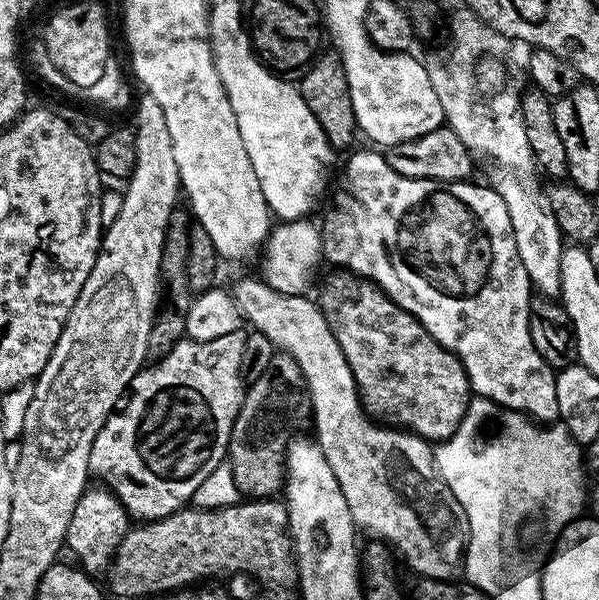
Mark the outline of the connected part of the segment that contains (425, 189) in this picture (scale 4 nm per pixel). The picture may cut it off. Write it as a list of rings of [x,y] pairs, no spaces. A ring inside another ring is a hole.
[[[378,149],[359,150],[347,162],[343,175],[339,178],[339,187],[330,195],[331,207],[321,221],[323,238],[322,257],[332,262],[332,267],[346,268],[352,274],[358,274],[369,282],[375,283],[380,290],[386,292],[388,297],[402,308],[412,314],[419,323],[427,329],[429,336],[437,340],[447,350],[451,350],[461,360],[467,373],[467,379],[472,391],[478,397],[495,403],[496,407],[507,412],[526,414],[528,418],[539,424],[551,424],[558,419],[559,409],[555,399],[556,371],[533,348],[533,340],[529,332],[531,319],[531,300],[533,287],[531,278],[525,272],[525,264],[521,264],[521,256],[517,256],[517,244],[513,240],[513,224],[509,220],[509,210],[505,208],[505,200],[490,185],[474,186],[474,181],[466,182],[438,182],[424,178],[410,178],[401,176],[393,168],[389,168],[384,155]]]

